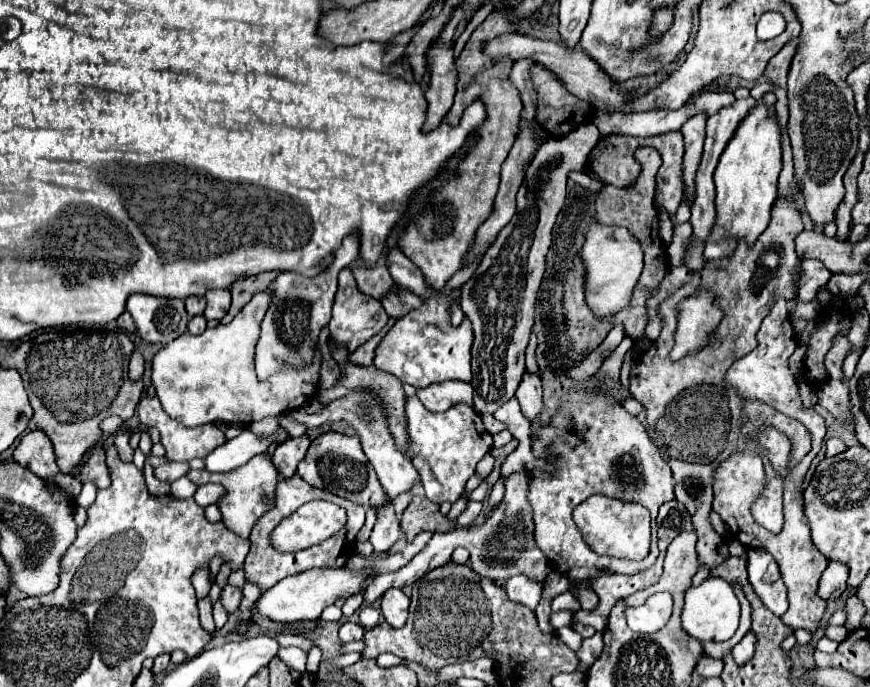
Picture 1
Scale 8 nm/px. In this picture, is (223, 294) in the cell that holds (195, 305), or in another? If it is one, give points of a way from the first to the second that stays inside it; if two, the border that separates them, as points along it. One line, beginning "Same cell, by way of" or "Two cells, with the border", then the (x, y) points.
Two cells, with the border (203, 314), (206, 309), (205, 296)

